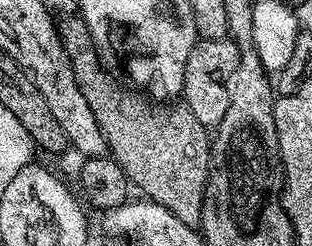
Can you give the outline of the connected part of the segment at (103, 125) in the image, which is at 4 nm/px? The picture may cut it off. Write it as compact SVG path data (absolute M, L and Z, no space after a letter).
M60 17L57 27L61 44L71 61L73 76L81 88L81 96L85 96L90 111L97 118L97 124L107 141L109 156L114 162L121 164L121 172L125 172L128 183L132 187L139 186L140 192L143 193L140 195L144 199L169 208L169 212L173 212L177 220L198 227L203 197L207 195L212 135L195 119L193 112L189 112L185 104L178 104L179 106L173 107L172 110L166 110L163 106L142 106L133 95L122 94L117 87L111 86L106 72L99 67L101 65L99 51L96 50L95 43L91 41L91 33L87 31L87 25L83 23L82 17Z

